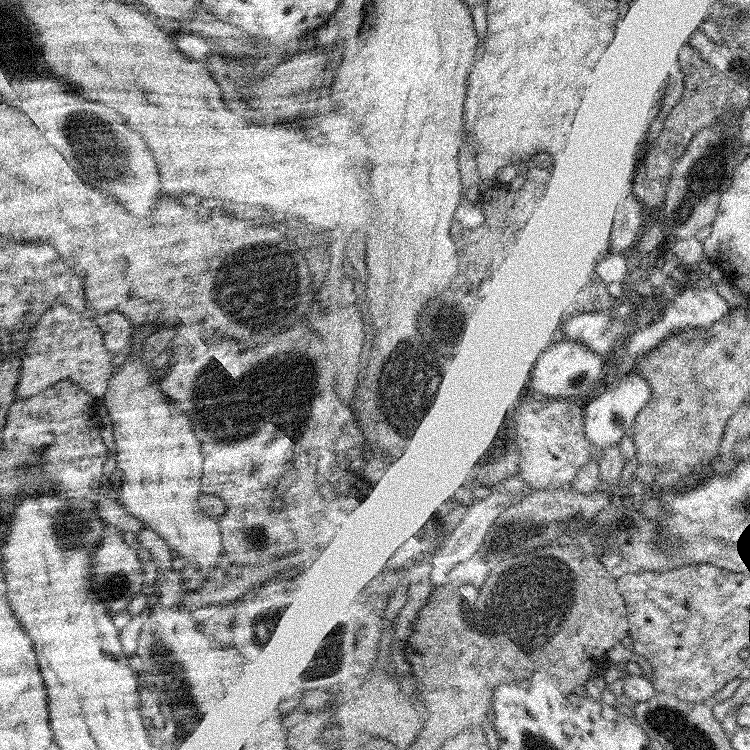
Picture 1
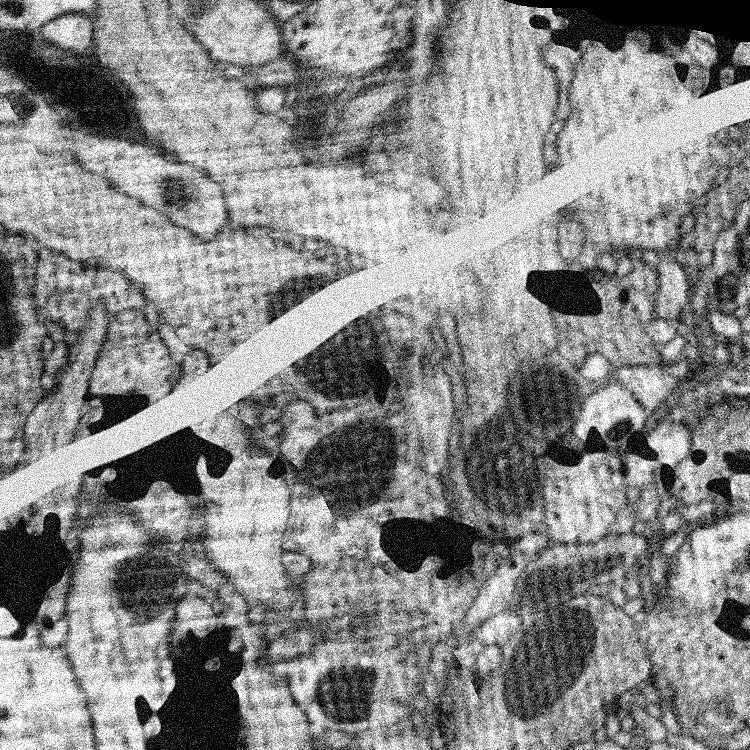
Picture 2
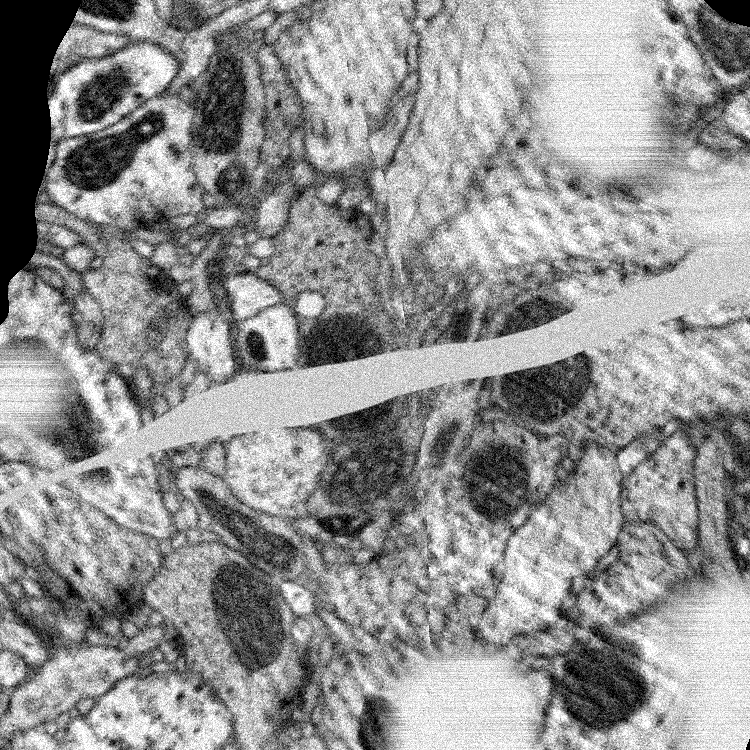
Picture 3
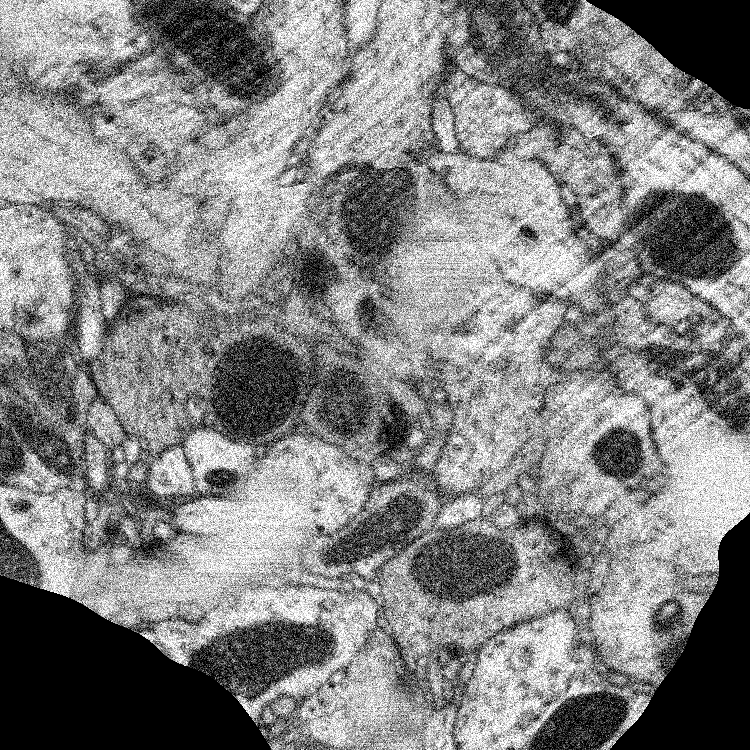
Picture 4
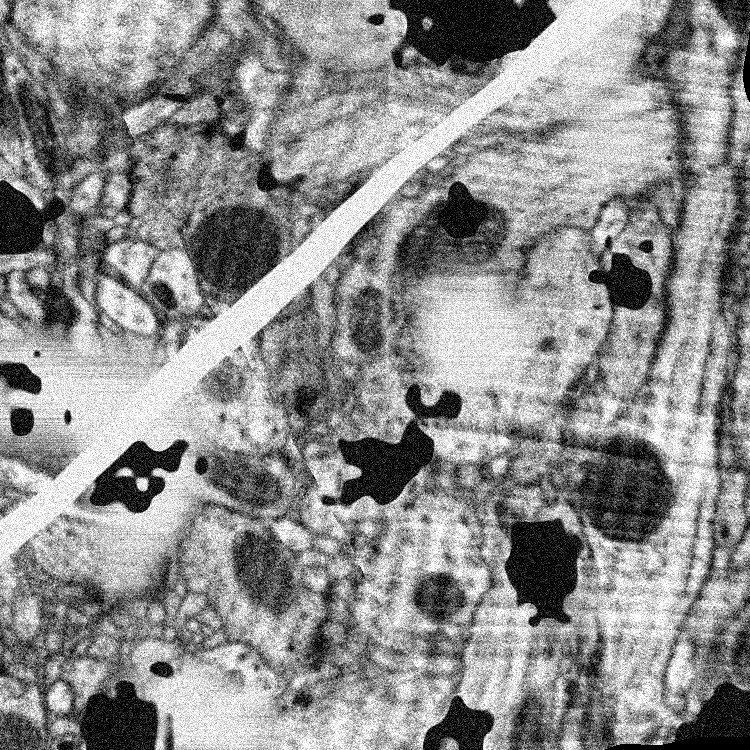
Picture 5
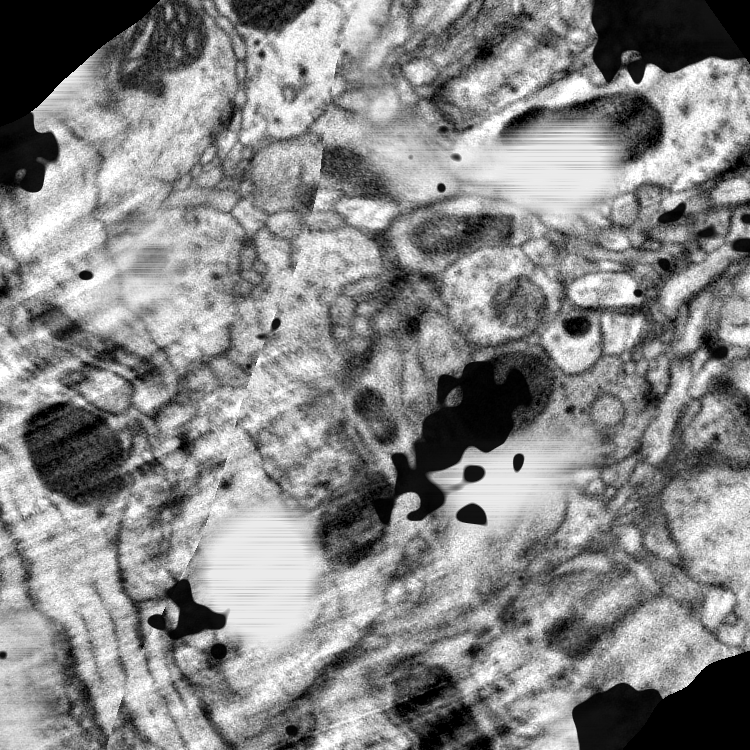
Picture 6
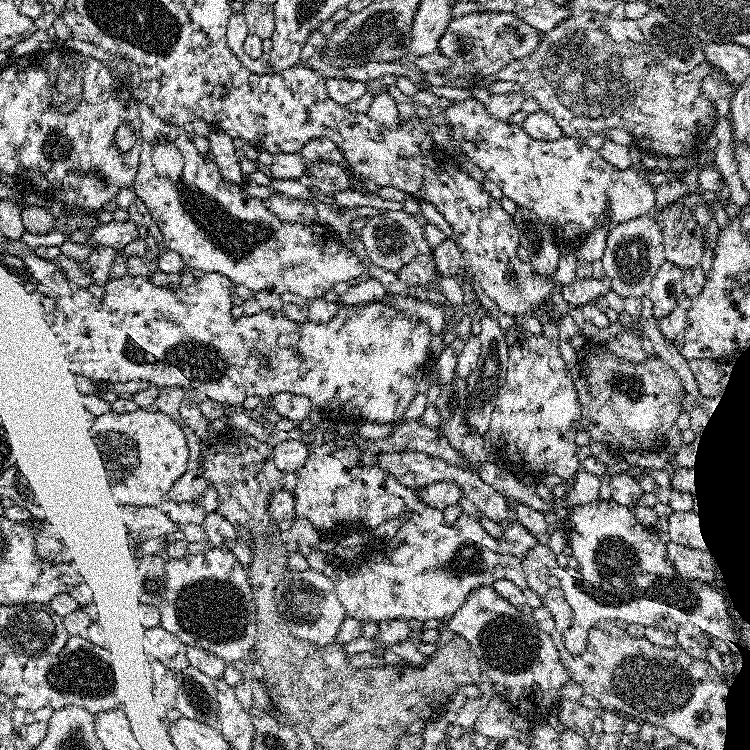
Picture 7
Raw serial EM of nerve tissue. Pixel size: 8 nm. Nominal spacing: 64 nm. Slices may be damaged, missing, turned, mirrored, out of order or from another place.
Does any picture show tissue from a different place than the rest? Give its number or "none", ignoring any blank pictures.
7

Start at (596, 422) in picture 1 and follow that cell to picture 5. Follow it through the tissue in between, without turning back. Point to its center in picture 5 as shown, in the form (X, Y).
(130, 311)

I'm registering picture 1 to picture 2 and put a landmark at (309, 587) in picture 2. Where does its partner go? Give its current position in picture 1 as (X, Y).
(230, 532)

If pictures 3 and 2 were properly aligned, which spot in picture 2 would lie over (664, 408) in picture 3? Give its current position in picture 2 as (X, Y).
(180, 309)

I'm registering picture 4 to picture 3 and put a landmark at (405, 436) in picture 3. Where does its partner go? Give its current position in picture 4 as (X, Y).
(321, 351)

